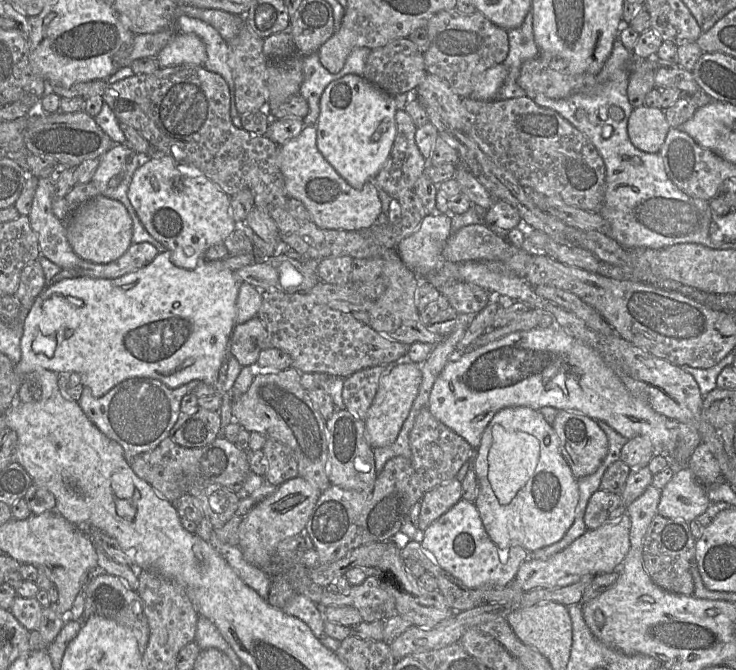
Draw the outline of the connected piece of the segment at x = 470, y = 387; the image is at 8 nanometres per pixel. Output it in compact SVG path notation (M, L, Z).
M556 324L515 332L487 345L455 353L437 377L427 405L438 421L465 439L473 449L479 447L482 433L494 415L509 407L529 407L534 410L552 407L559 411L580 412L595 421L604 421L628 440L637 436L649 438L656 453L667 456L669 465L677 446L677 424L634 396L598 351Z

